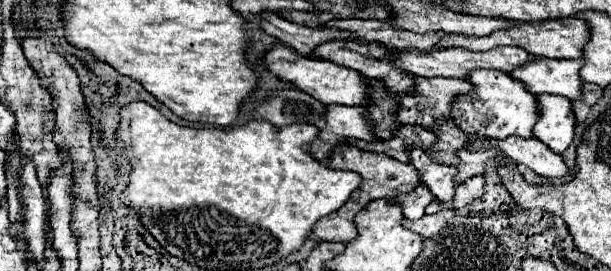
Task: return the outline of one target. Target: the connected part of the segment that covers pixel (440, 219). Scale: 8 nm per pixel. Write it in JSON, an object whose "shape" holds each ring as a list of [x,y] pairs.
{"shape":[[[444,213],[424,215],[424,217],[418,219],[418,221],[408,221],[408,219],[404,219],[404,227],[408,227],[410,231],[422,235],[424,239],[430,239],[430,237],[438,235],[442,227],[446,227],[446,219],[444,219]]]}

